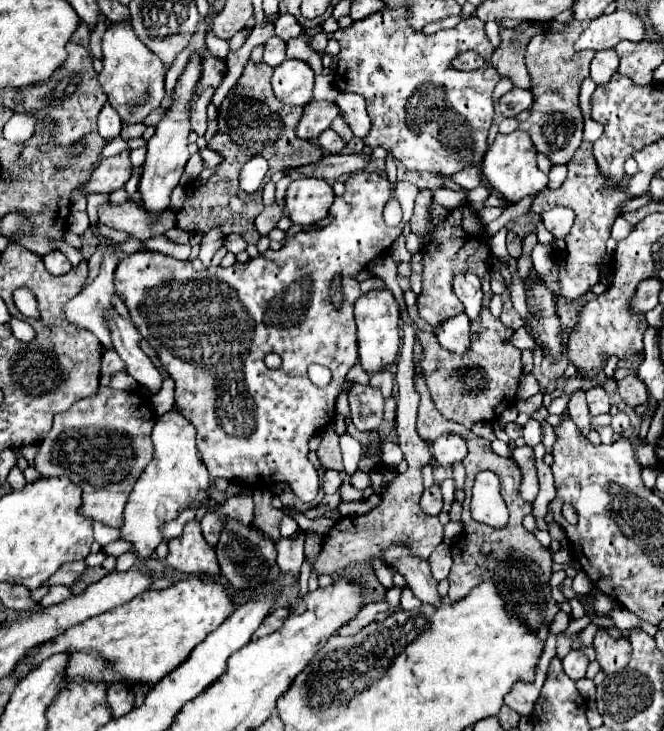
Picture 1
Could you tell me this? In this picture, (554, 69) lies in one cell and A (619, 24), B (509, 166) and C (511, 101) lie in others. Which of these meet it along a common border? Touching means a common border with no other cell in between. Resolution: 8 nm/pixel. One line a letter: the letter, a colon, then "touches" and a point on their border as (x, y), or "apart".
A: touches (578, 49)
B: touches (529, 137)
C: touches (532, 96)

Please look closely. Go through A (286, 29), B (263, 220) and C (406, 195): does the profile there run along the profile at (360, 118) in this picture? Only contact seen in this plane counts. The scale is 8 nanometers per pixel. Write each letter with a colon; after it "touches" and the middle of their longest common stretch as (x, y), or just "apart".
A: apart
B: apart
C: apart

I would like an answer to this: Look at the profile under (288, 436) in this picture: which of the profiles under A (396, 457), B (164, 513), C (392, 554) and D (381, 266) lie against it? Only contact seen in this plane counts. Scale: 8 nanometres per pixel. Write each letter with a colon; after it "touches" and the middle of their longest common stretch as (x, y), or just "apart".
A: apart
B: touches (194, 440)
C: apart
D: touches (376, 257)

